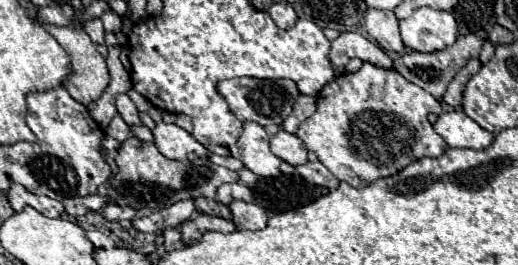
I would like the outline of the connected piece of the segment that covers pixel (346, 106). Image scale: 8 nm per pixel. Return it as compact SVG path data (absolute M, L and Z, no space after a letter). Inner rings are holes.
M364 63L356 73L342 73L318 93L316 105L316 113L298 127L296 135L340 181L346 181L352 187L364 187L380 177L390 177L420 157L440 157L446 149L444 139L428 121L428 113L442 113L440 101L418 85L406 81L394 69Z

